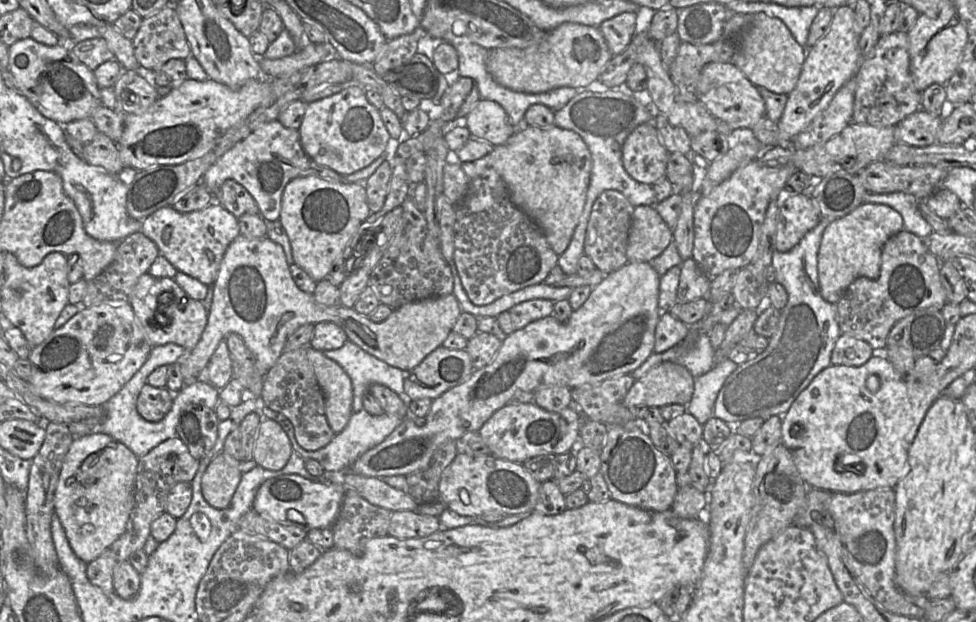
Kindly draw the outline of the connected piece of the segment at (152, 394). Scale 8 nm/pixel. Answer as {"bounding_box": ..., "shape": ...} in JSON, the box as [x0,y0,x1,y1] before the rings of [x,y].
{"bounding_box":[137,383,173,422],"shape":[[[146,383],[137,399],[138,413],[147,421],[158,422],[170,411],[173,393],[166,387],[156,388]]]}

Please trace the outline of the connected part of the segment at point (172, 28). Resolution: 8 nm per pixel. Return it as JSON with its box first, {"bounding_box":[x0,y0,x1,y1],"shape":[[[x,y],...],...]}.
{"bounding_box":[132,5,192,73],"shape":[[[167,5],[156,14],[143,18],[137,34],[132,39],[134,55],[139,69],[145,73],[159,72],[162,66],[170,59],[186,59],[192,55],[182,23],[174,5]]]}

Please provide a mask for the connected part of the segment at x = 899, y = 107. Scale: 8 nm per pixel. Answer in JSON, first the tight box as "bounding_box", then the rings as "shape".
{"bounding_box":[852,31,922,127],"shape":[[[895,31],[880,36],[868,59],[861,63],[856,76],[852,122],[874,127],[896,126],[922,108],[922,93],[917,90],[911,70],[908,32]]]}

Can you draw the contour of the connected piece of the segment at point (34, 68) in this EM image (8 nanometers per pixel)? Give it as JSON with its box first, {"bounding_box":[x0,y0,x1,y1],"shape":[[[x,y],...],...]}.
{"bounding_box":[8,37,101,125],"shape":[[[31,37],[21,39],[8,47],[9,71],[17,90],[46,118],[61,125],[74,120],[90,118],[100,105],[101,93],[93,71],[71,51],[68,43],[48,46]]]}

